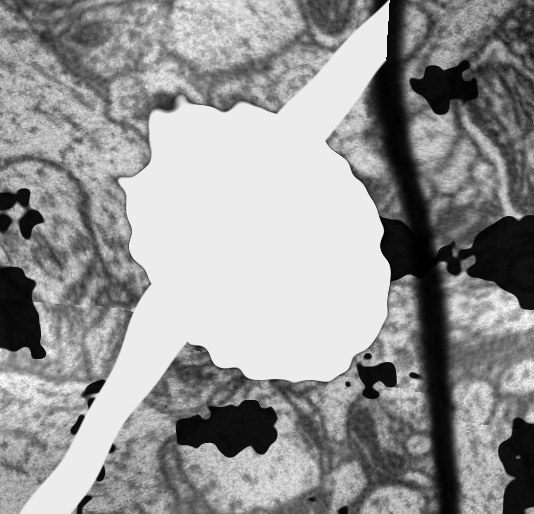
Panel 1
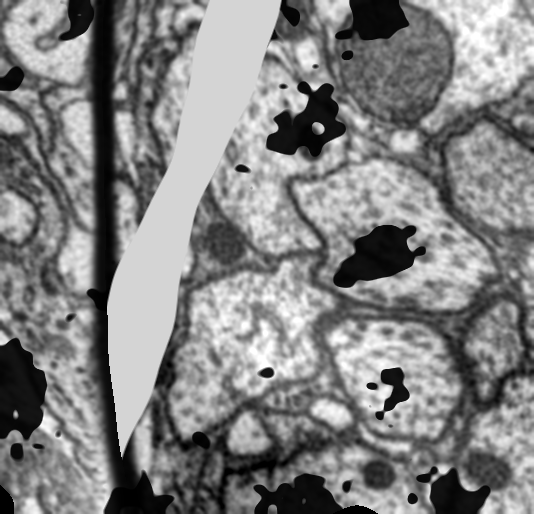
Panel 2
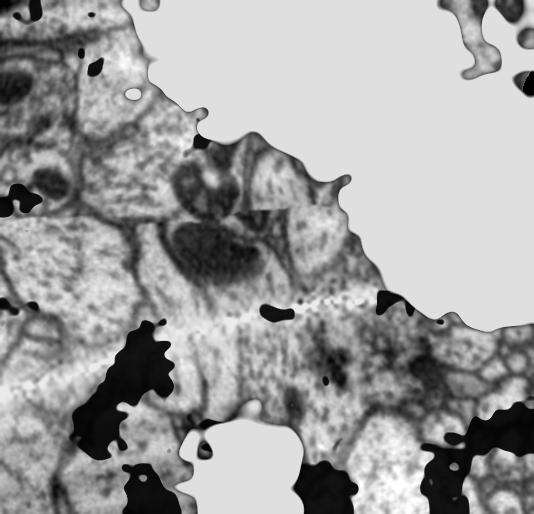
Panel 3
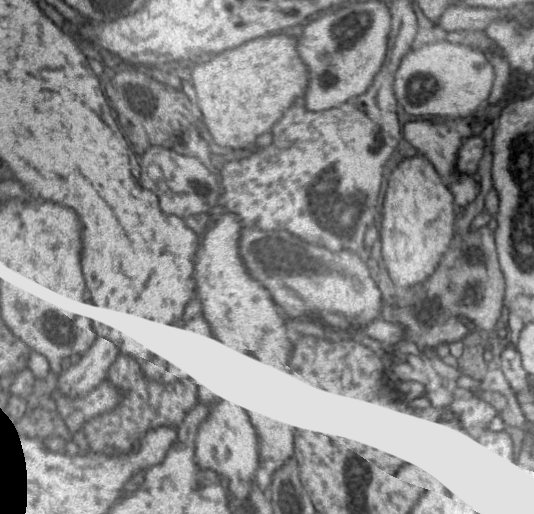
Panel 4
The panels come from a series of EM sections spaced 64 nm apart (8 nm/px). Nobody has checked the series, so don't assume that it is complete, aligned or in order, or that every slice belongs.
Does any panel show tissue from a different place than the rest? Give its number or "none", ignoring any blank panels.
2

